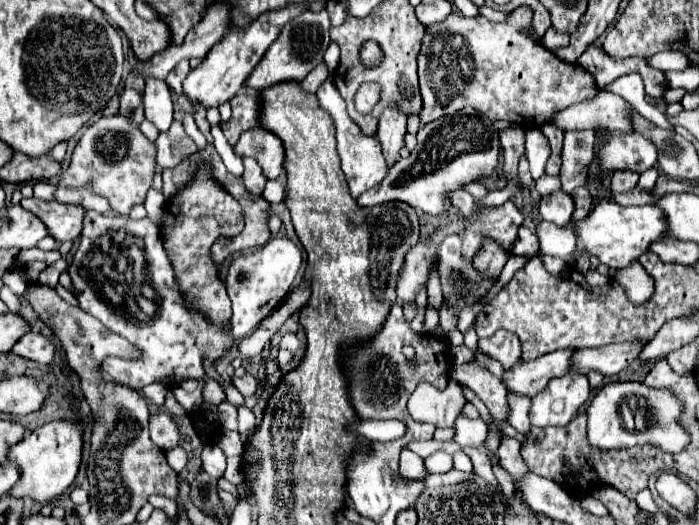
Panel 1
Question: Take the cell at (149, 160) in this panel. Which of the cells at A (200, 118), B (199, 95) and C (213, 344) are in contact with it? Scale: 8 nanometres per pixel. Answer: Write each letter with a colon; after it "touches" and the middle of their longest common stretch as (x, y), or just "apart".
A: apart
B: apart
C: touches (120, 214)

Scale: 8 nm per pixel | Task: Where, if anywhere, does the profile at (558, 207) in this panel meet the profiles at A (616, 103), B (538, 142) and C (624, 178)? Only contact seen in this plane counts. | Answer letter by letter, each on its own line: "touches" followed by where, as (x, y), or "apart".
A: apart
B: apart
C: apart

